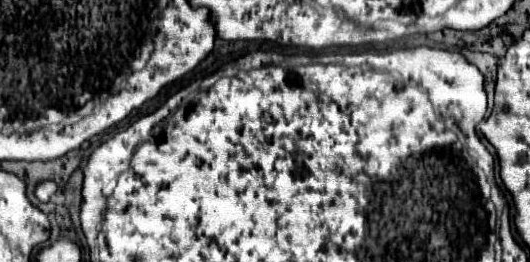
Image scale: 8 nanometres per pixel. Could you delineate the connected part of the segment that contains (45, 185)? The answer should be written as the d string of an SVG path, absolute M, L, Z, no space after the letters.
M41 181L37 187L35 187L35 197L45 203L51 199L51 195L57 191L57 185L53 181Z

